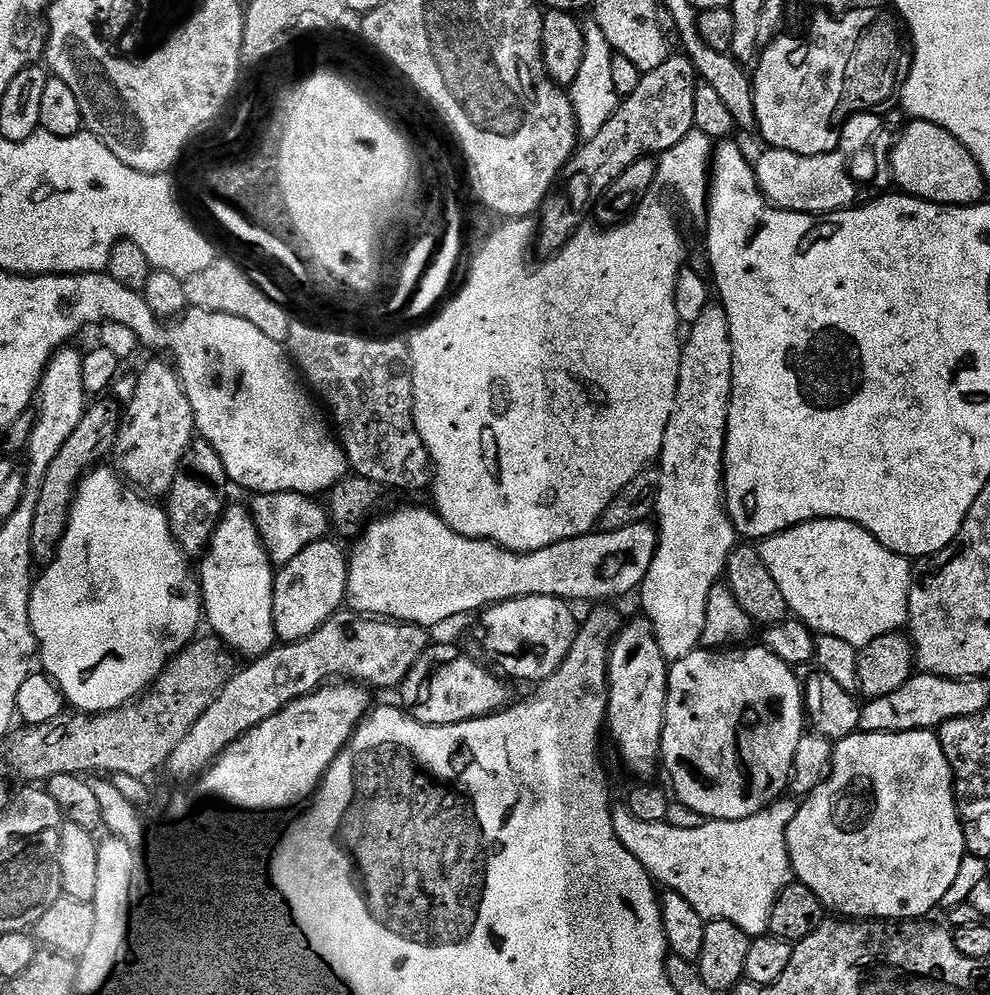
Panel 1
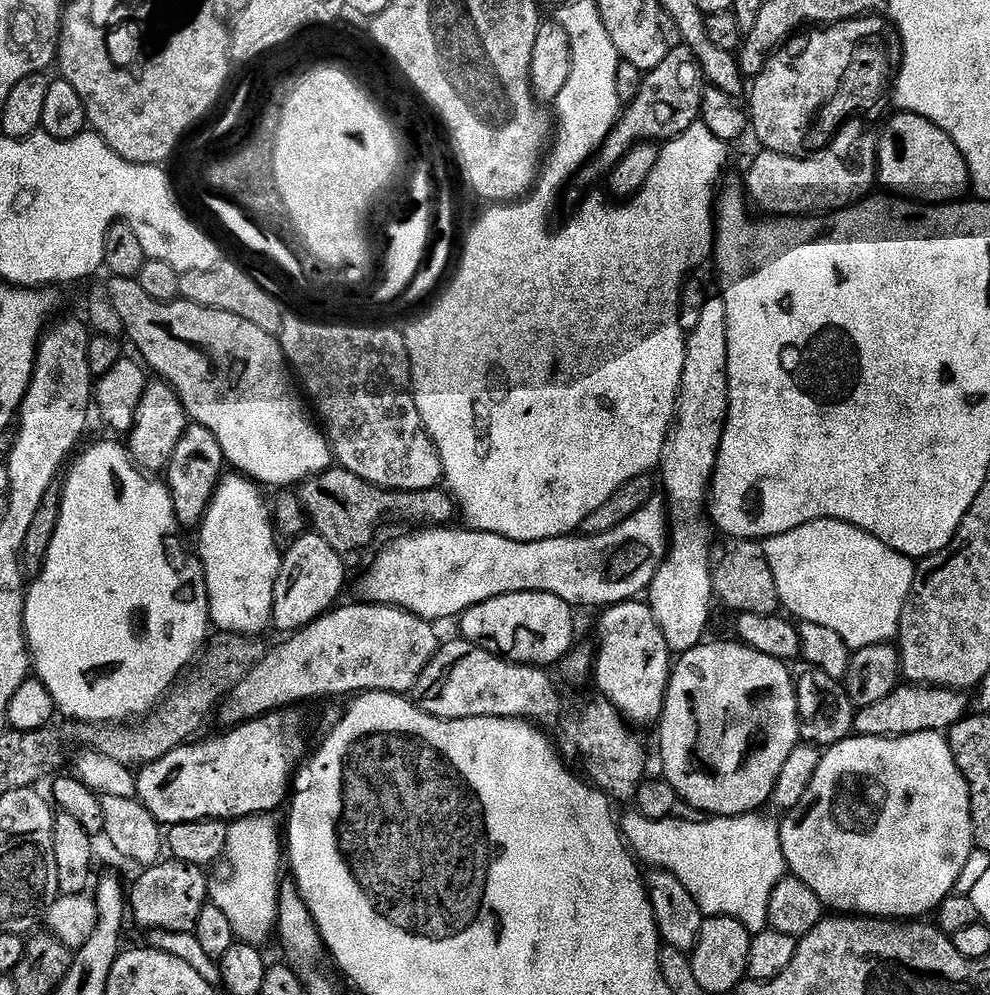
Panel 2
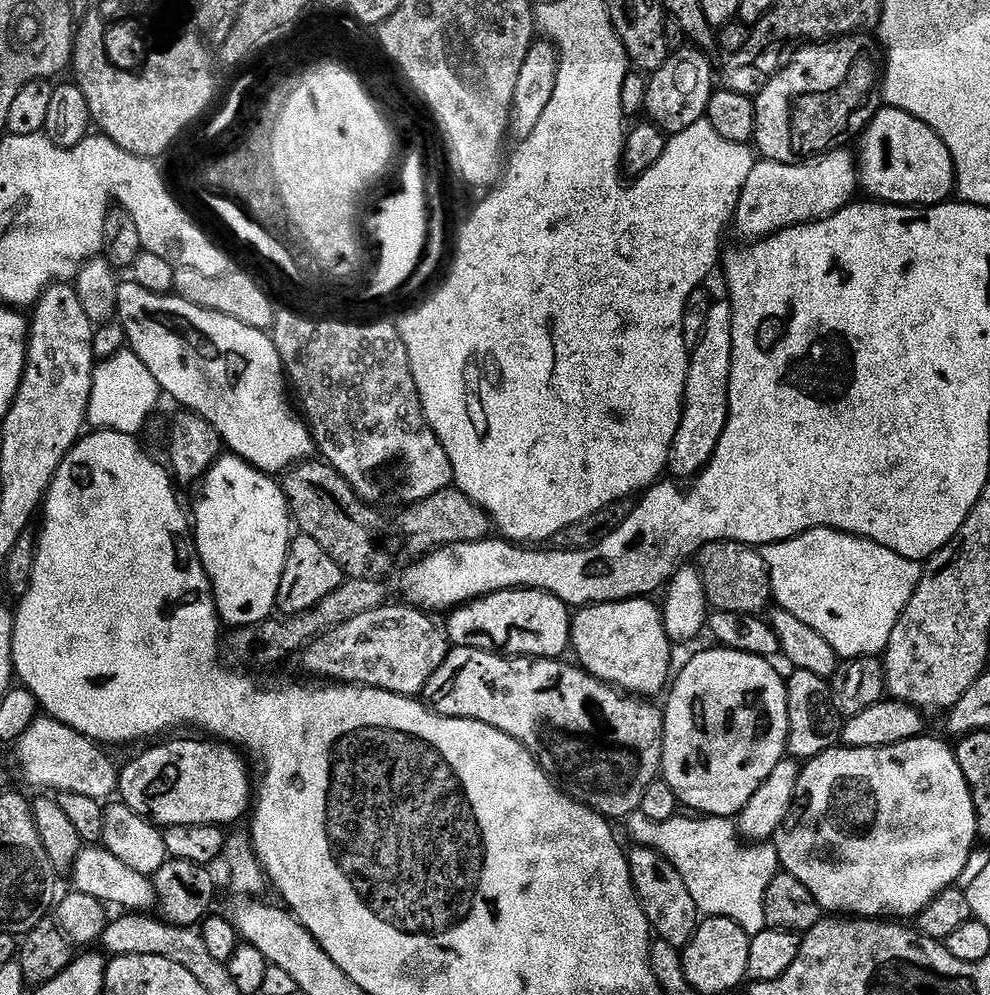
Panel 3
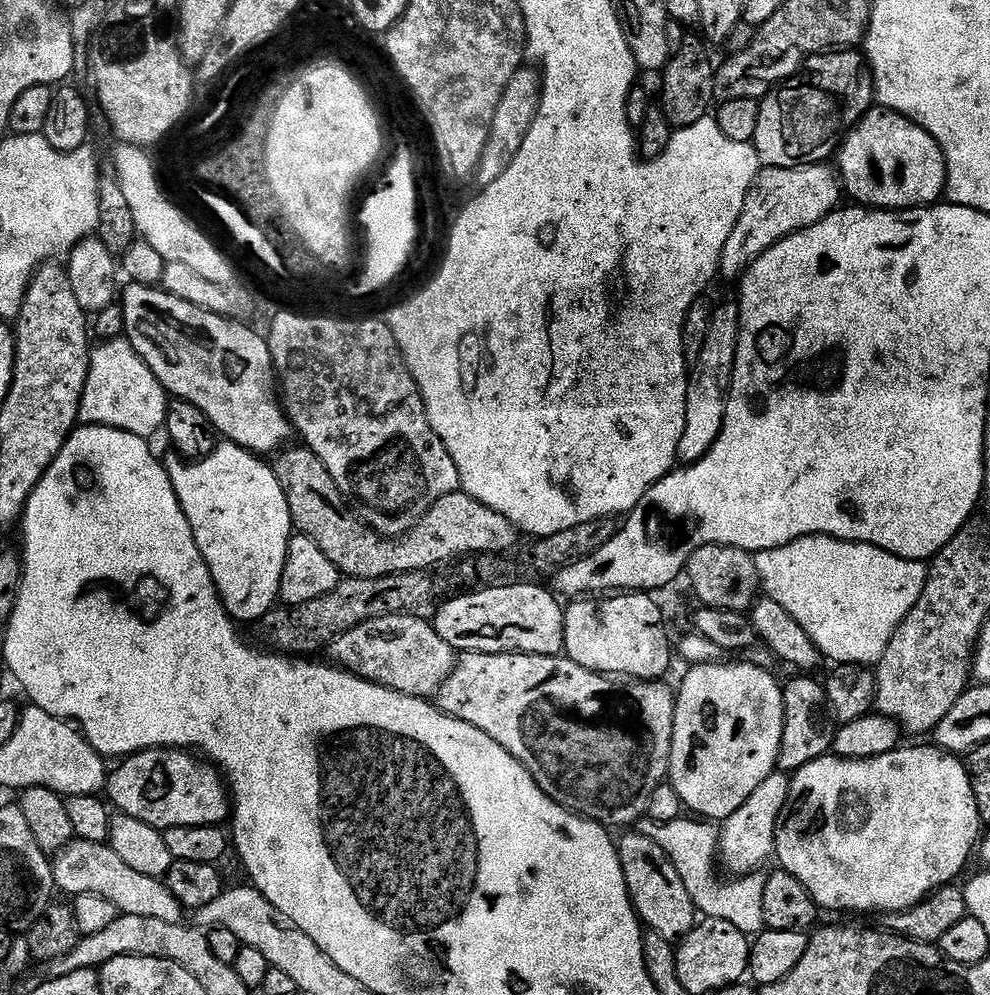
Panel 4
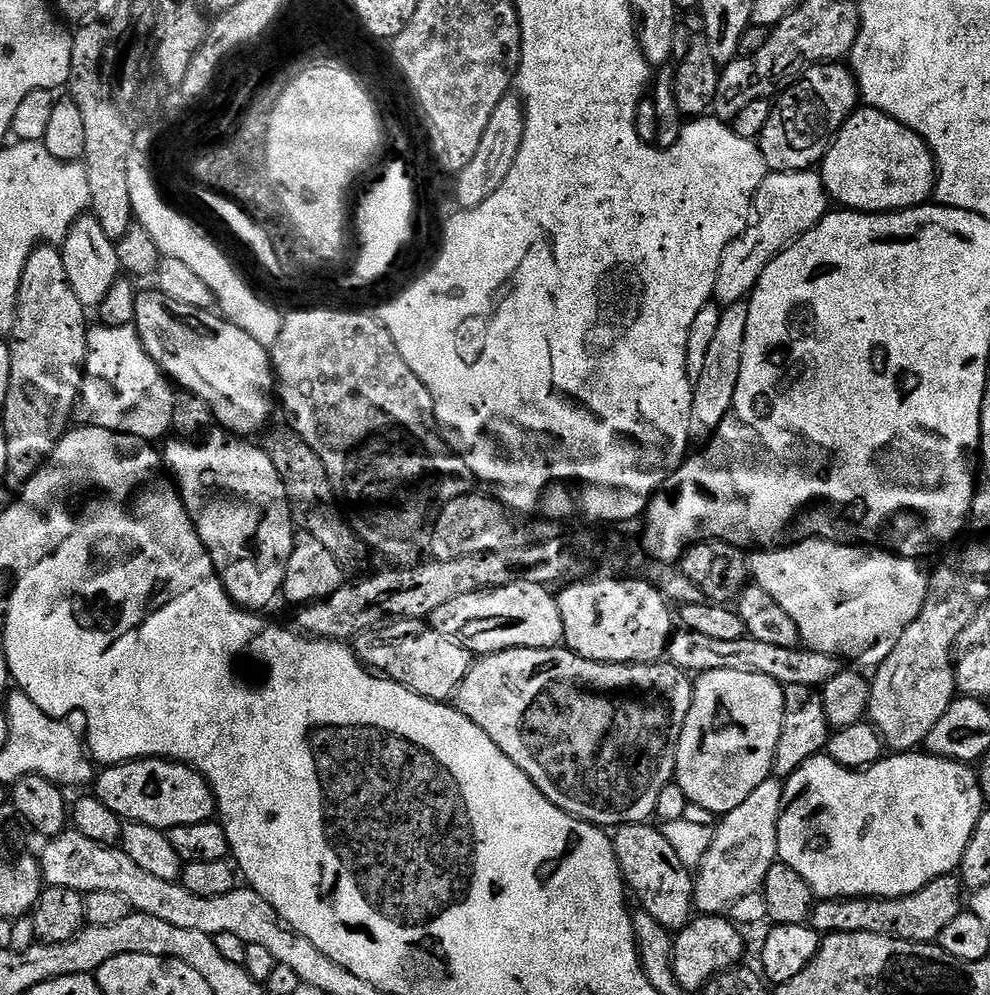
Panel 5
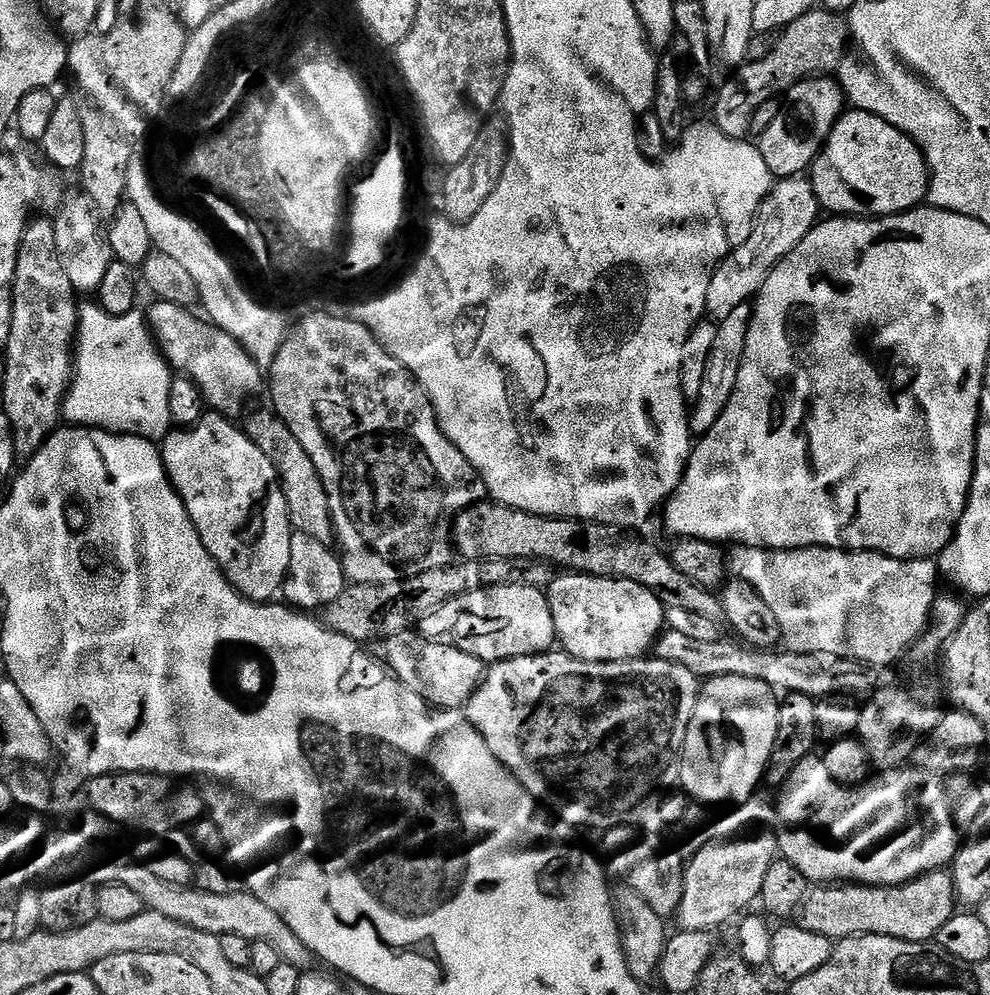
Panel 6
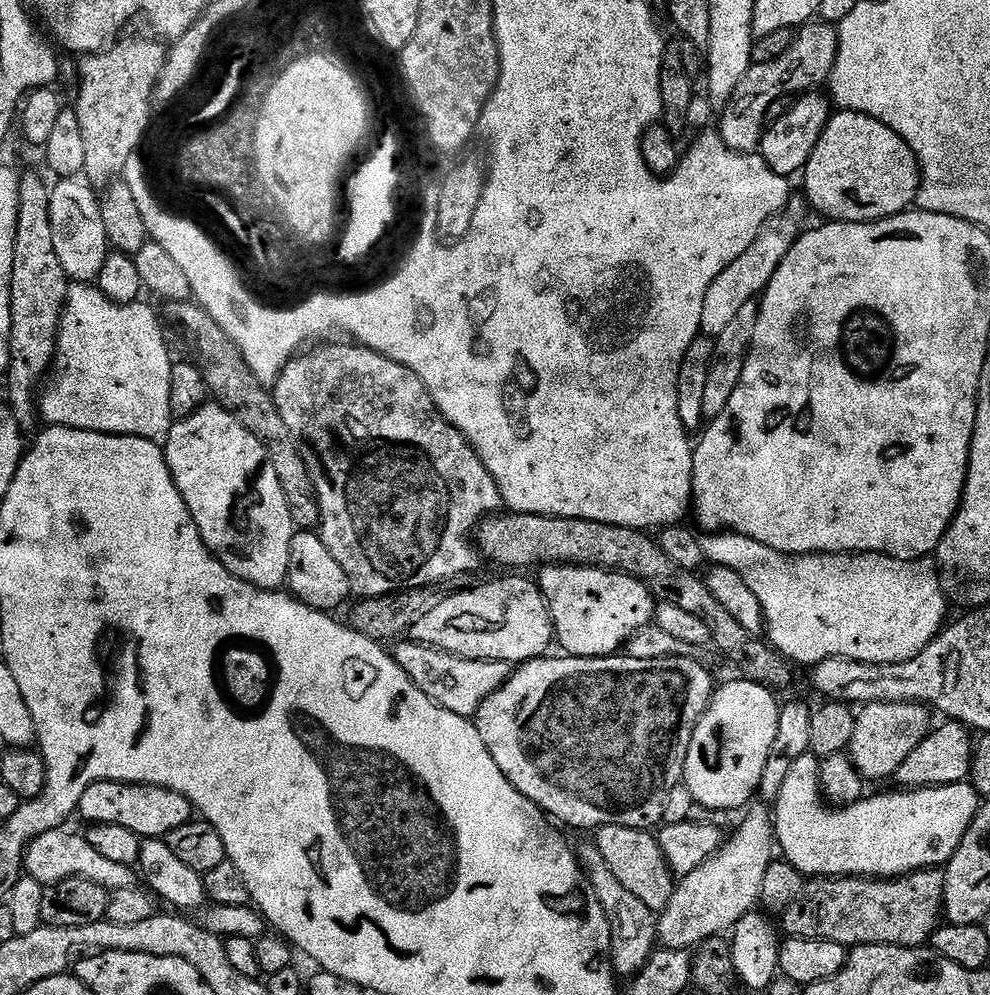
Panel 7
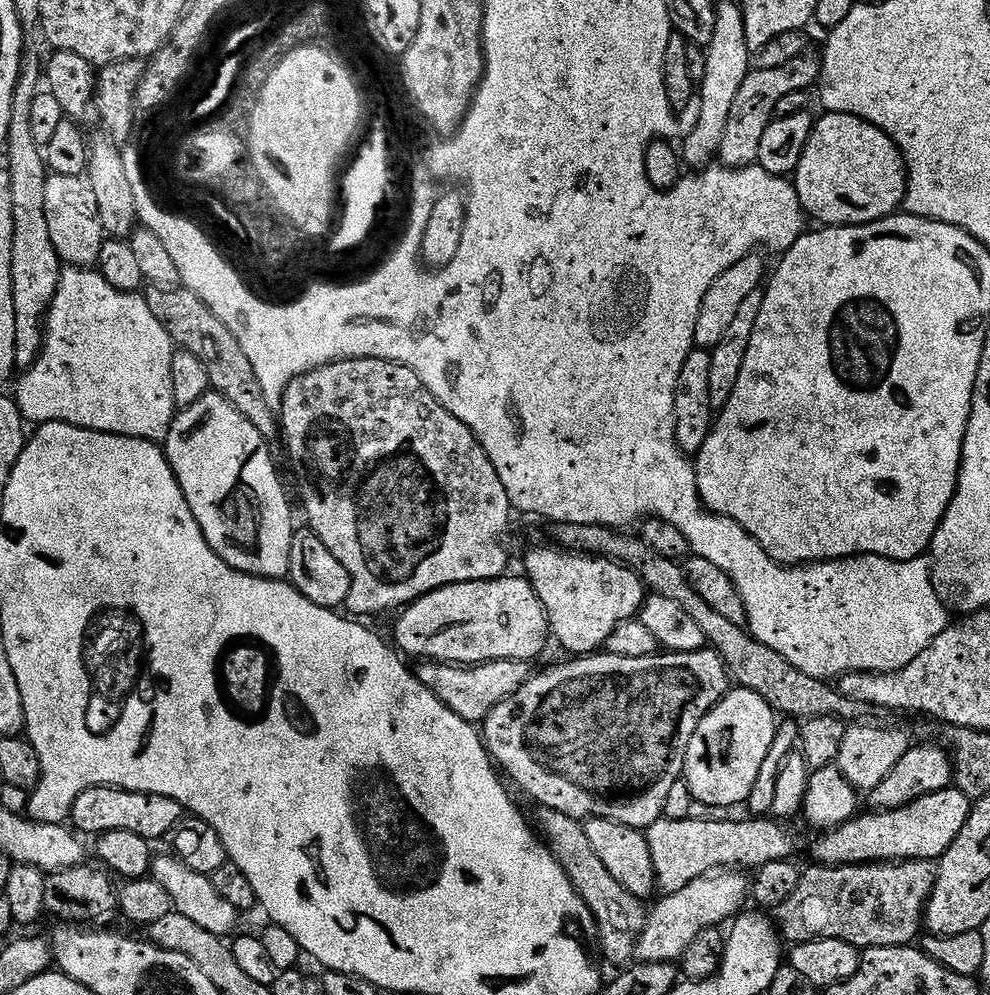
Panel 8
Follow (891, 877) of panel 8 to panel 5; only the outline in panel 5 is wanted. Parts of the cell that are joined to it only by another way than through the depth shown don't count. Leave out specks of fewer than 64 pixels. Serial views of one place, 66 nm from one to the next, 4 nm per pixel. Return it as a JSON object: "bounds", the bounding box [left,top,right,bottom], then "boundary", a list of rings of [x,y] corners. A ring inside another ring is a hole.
{"bounds":[810,874,966,944],"boundary":[[[953,874],[934,878],[934,882],[922,886],[922,890],[909,896],[899,896],[896,900],[820,900],[813,907],[810,927],[821,934],[865,932],[915,944],[930,944],[939,941],[942,930],[946,930],[946,925],[954,922],[954,918],[958,918],[958,914],[965,911],[965,908],[966,889],[959,875]]]}

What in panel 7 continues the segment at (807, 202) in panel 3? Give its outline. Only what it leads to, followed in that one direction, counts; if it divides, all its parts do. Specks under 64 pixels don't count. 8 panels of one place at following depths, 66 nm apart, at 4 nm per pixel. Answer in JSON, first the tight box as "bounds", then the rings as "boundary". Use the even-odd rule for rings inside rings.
{"bounds":[700,199,806,338],"boundary":[[[799,199],[789,200],[788,207],[780,215],[769,220],[767,226],[758,234],[758,238],[754,238],[754,246],[750,246],[750,250],[746,250],[742,258],[730,262],[726,270],[712,277],[710,290],[704,292],[702,322],[700,323],[700,331],[703,335],[713,338],[720,336],[722,330],[726,330],[726,325],[738,315],[739,308],[746,306],[746,302],[756,300],[766,290],[770,278],[774,278],[774,270],[778,270],[782,258],[786,258],[790,246],[794,246],[794,242],[800,237],[805,227],[806,204],[803,199],[800,199],[801,201]]]}

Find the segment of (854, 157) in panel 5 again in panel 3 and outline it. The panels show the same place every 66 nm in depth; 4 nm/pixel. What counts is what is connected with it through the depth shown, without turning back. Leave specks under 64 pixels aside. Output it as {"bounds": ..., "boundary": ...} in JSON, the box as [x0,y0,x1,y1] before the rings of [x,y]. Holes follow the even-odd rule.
{"bounds":[858,106,956,206],"boundary":[[[887,106],[881,109],[860,140],[858,180],[863,191],[865,188],[873,201],[886,204],[931,206],[945,203],[956,191],[954,158],[950,158],[946,142],[942,142],[926,122],[914,118],[914,114]]]}

